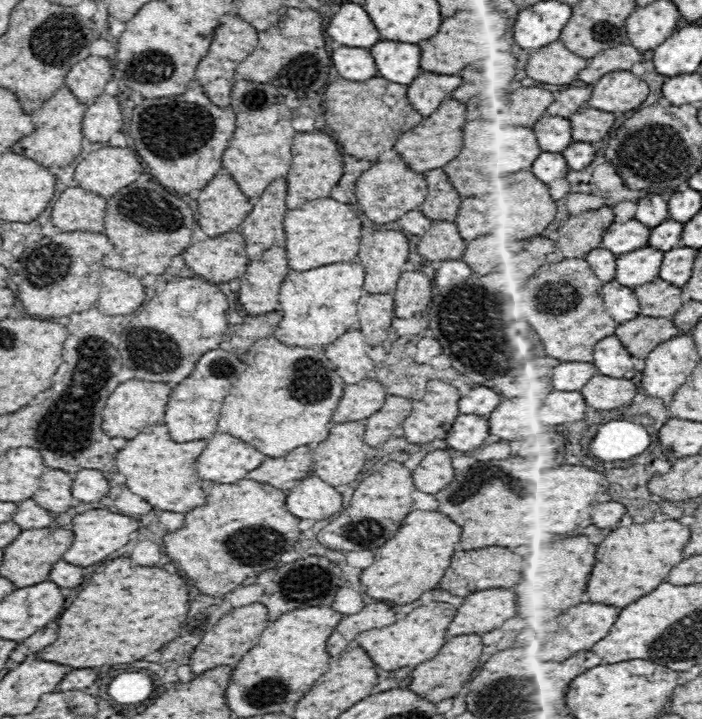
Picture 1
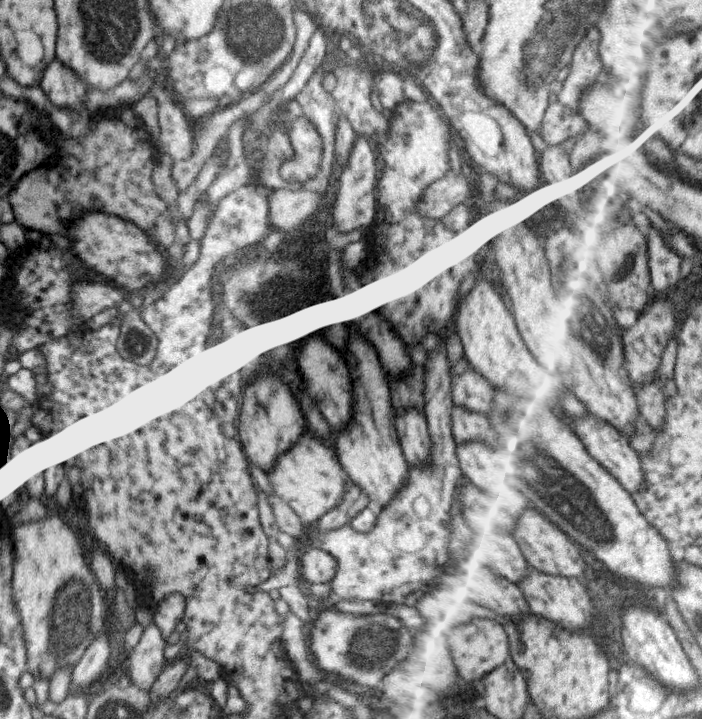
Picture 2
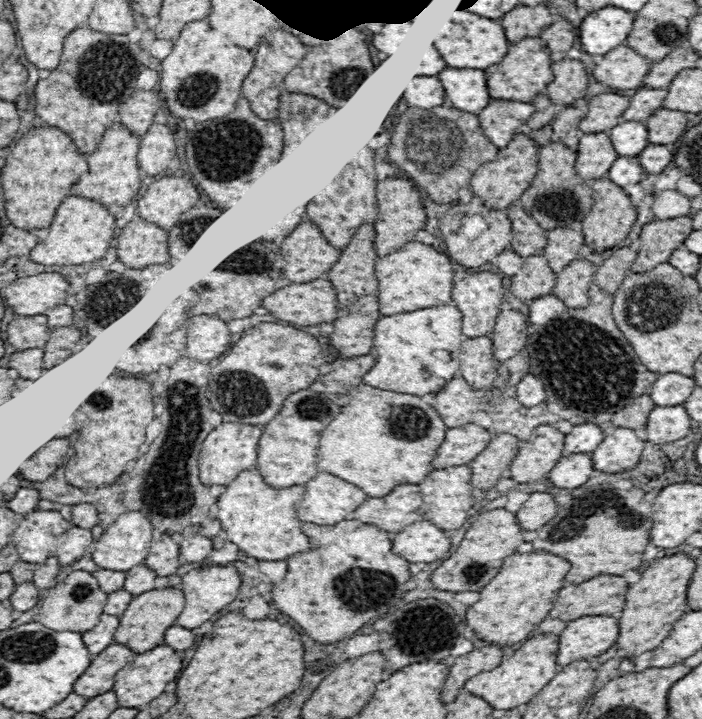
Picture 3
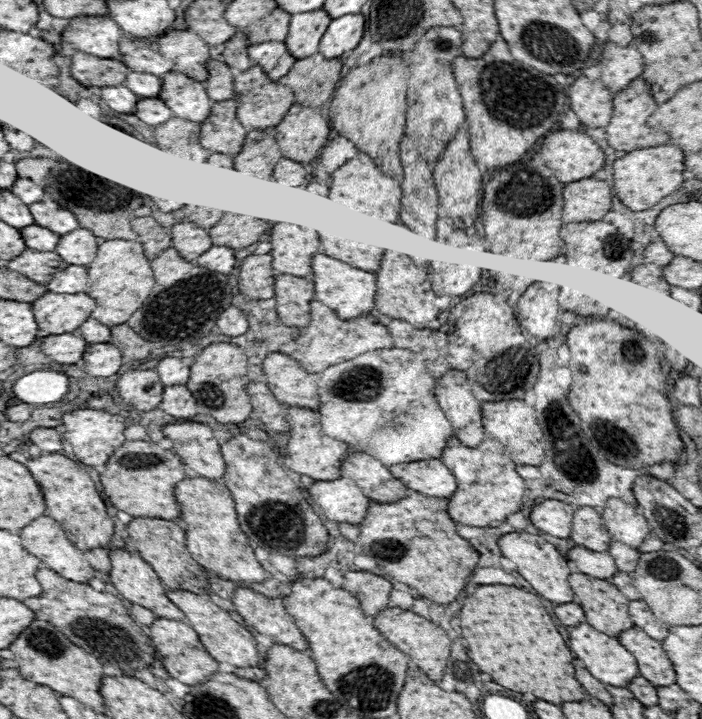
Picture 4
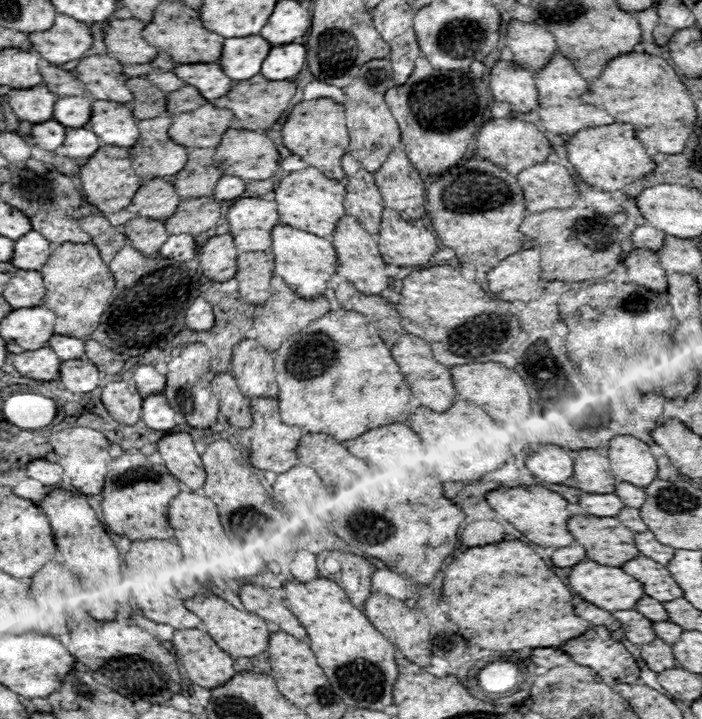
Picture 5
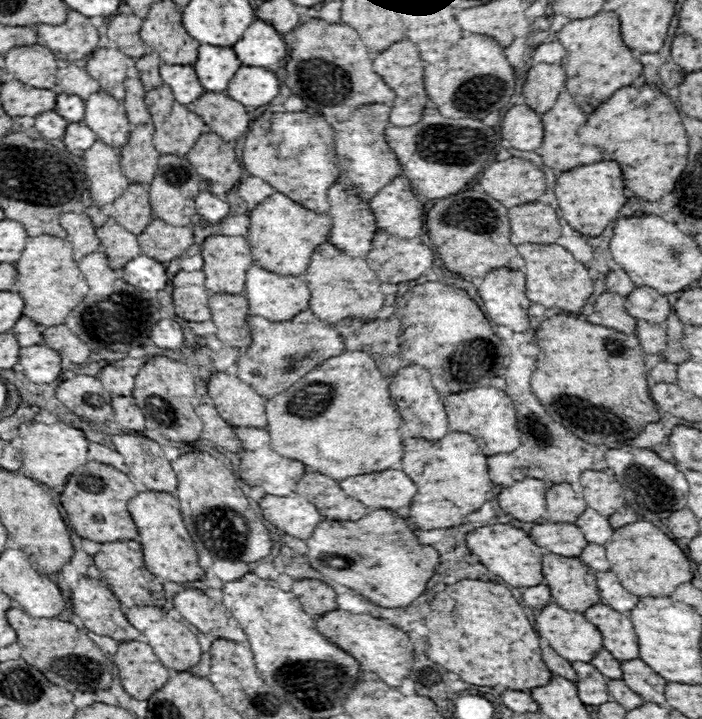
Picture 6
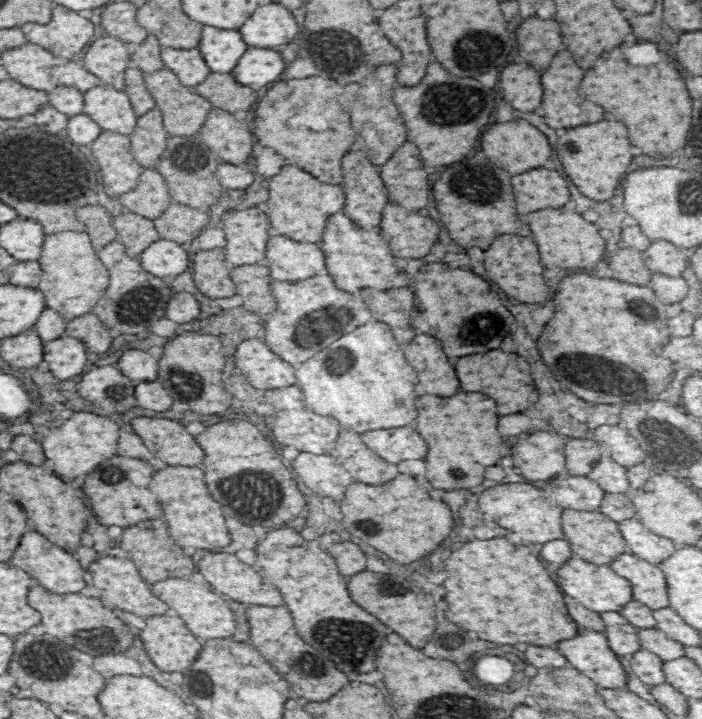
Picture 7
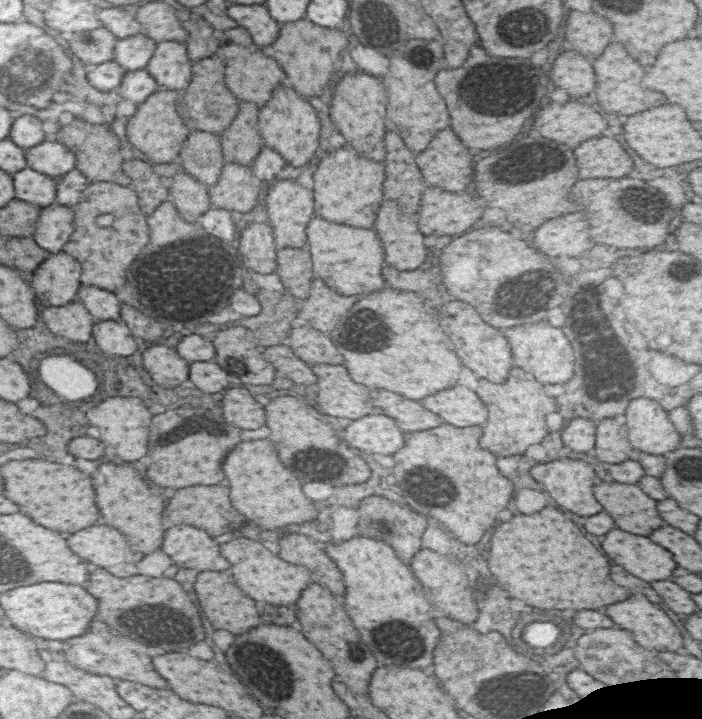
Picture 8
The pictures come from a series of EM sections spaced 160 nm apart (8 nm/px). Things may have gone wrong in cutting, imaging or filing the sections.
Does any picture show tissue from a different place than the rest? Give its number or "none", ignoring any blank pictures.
2

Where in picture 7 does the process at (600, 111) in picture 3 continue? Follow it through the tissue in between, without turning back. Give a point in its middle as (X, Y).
(108, 59)

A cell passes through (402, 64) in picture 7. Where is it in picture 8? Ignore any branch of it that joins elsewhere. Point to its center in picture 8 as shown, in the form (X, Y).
(442, 0)

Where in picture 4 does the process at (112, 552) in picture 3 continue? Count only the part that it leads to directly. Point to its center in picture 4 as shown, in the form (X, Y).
(625, 523)

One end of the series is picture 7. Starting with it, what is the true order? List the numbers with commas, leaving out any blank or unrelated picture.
7, 6, 4, 5, 8, 1, 3

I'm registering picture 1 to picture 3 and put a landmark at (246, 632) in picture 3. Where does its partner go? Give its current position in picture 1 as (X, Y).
(128, 579)

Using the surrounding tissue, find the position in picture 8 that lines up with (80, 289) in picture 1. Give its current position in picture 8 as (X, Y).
(610, 230)

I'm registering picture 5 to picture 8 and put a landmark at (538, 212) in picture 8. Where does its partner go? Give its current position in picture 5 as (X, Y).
(494, 253)

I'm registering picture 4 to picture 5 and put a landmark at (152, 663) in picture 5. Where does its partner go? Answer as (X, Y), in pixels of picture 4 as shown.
(131, 643)

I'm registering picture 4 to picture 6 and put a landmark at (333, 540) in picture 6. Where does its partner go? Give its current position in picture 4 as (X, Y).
(379, 526)

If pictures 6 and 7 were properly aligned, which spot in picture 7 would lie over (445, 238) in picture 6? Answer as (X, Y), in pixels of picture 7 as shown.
(456, 213)

